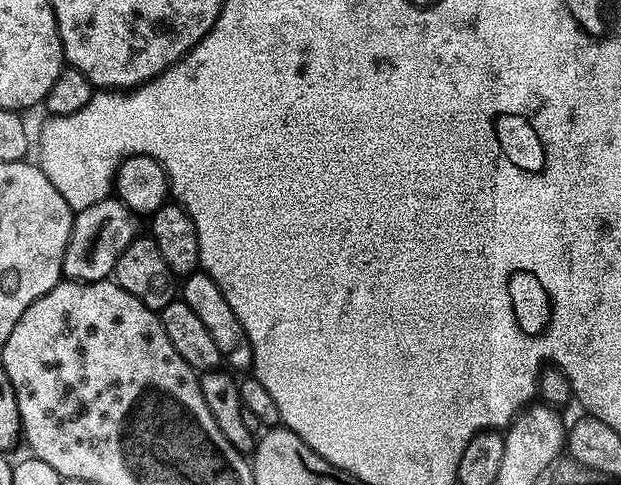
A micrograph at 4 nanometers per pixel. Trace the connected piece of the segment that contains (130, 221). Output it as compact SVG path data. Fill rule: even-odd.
M117 197L98 199L92 205L88 205L88 209L77 212L68 249L64 253L63 276L79 283L95 283L101 279L110 279L114 274L116 261L120 261L120 253L128 249L131 241L139 238L138 223L139 216L126 208Z

